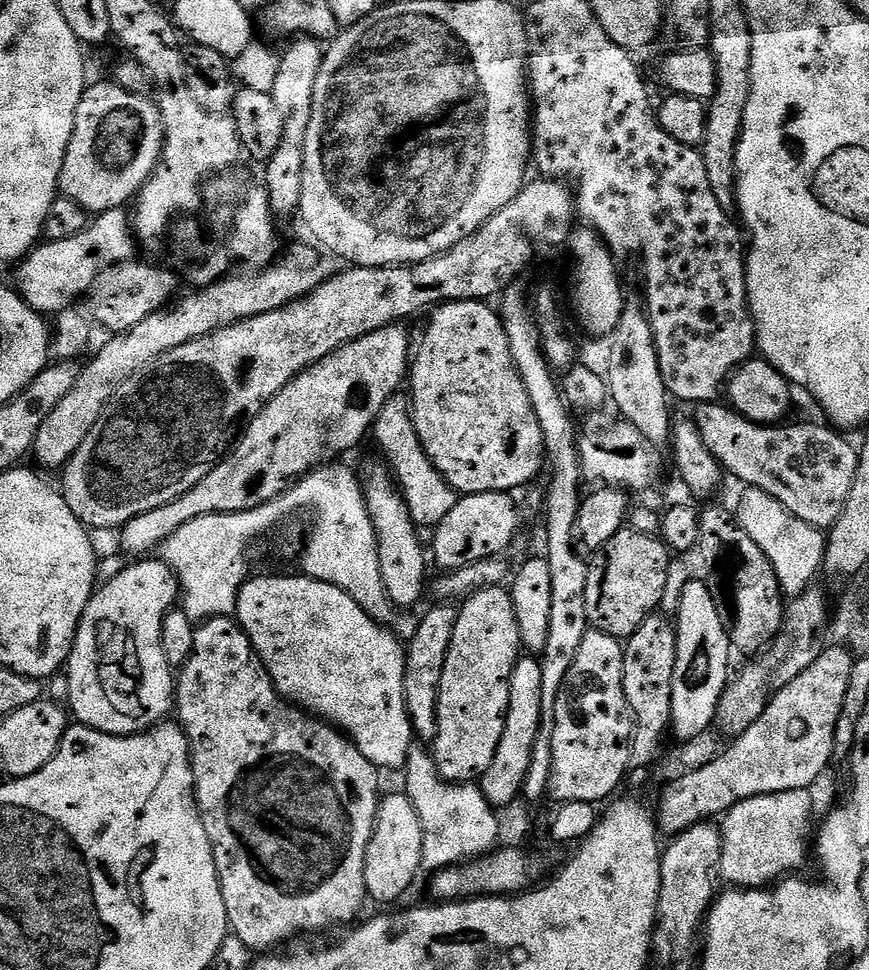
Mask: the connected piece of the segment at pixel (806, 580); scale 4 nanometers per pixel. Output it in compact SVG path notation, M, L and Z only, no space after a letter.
M745 487L740 496L740 512L738 511L738 523L754 538L770 560L770 566L774 568L774 574L778 576L780 590L785 597L800 596L813 583L812 580L821 571L824 562L824 546L826 536L823 531L790 514L770 494L766 494L757 488Z

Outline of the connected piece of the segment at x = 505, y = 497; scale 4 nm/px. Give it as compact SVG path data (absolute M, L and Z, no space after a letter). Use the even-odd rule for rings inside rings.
M506 492L461 495L454 510L450 510L450 514L446 514L446 518L442 518L442 522L431 533L430 556L434 564L436 559L437 569L456 572L479 560L488 560L492 556L503 557L504 547L520 532L520 516L512 499Z

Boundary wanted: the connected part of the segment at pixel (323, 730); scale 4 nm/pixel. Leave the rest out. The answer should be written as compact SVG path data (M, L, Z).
M215 616L213 620L205 620L199 625L194 634L194 650L190 654L190 658L184 663L184 667L179 669L178 679L174 684L174 712L178 717L179 723L182 725L184 732L188 735L188 745L192 749L192 773L196 779L196 804L200 808L200 817L206 826L206 838L210 838L210 846L214 854L214 862L218 870L218 878L220 879L220 889L222 890L222 902L226 902L226 914L228 915L228 926L231 935L237 936L252 954L268 954L279 946L283 940L288 940L291 936L300 936L303 932L324 932L327 928L336 928L339 924L348 926L357 919L356 915L363 910L364 904L368 900L368 891L366 890L366 850L370 846L370 838L374 834L374 826L376 825L376 815L380 809L382 799L382 791L380 792L380 776L381 773L370 762L370 758L366 758L366 754L362 754L362 750L358 750L358 746L353 740L349 740L345 733L337 730L333 725L301 710L297 705L287 701L281 696L279 690L274 686L274 682L270 678L270 674L264 669L264 663L258 658L258 654L254 650L254 646L250 642L247 632L240 627L239 623L232 616Z

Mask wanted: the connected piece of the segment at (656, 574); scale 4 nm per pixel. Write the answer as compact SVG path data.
M622 530L593 556L596 557L588 564L586 578L588 623L595 631L610 634L623 642L663 605L670 550L659 536Z

